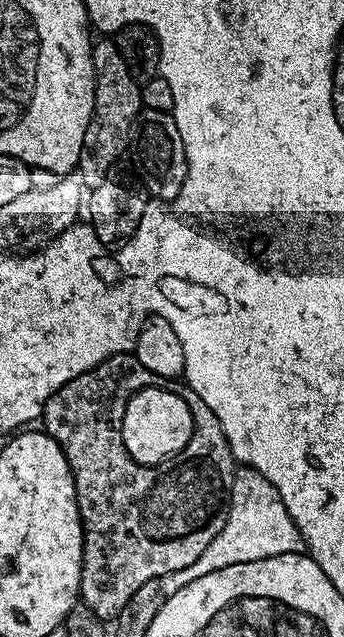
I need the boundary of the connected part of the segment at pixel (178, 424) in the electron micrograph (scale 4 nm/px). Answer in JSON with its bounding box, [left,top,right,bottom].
[123,378,195,462]

